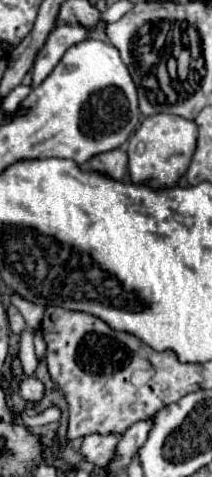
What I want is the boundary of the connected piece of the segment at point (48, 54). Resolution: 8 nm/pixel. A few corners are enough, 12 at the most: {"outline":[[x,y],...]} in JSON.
{"outline":[[57,25],[33,65],[37,87],[63,53],[87,37],[81,25]]}

